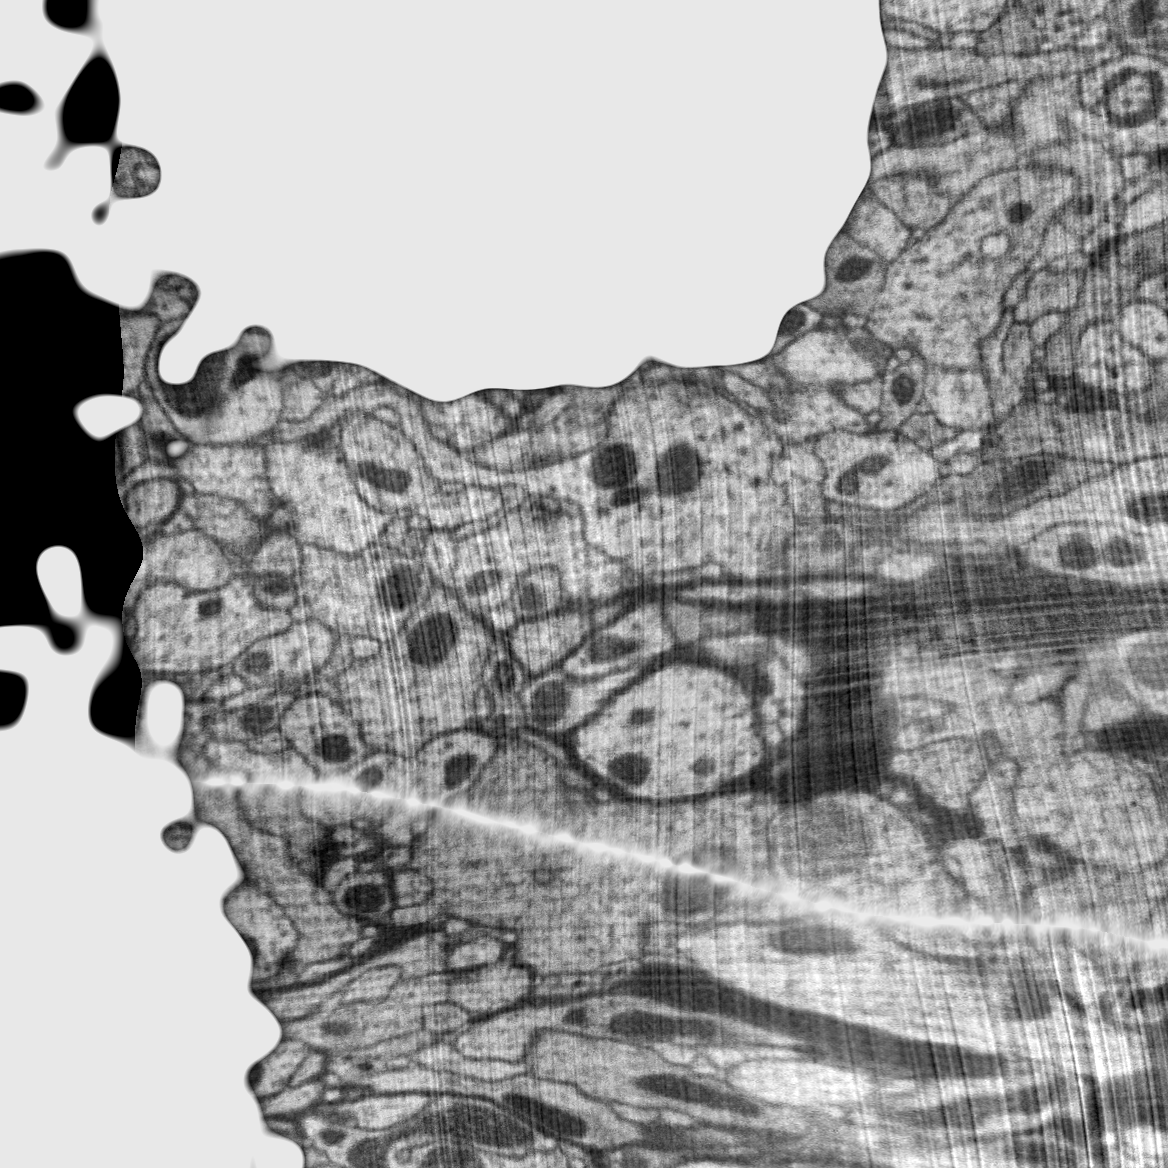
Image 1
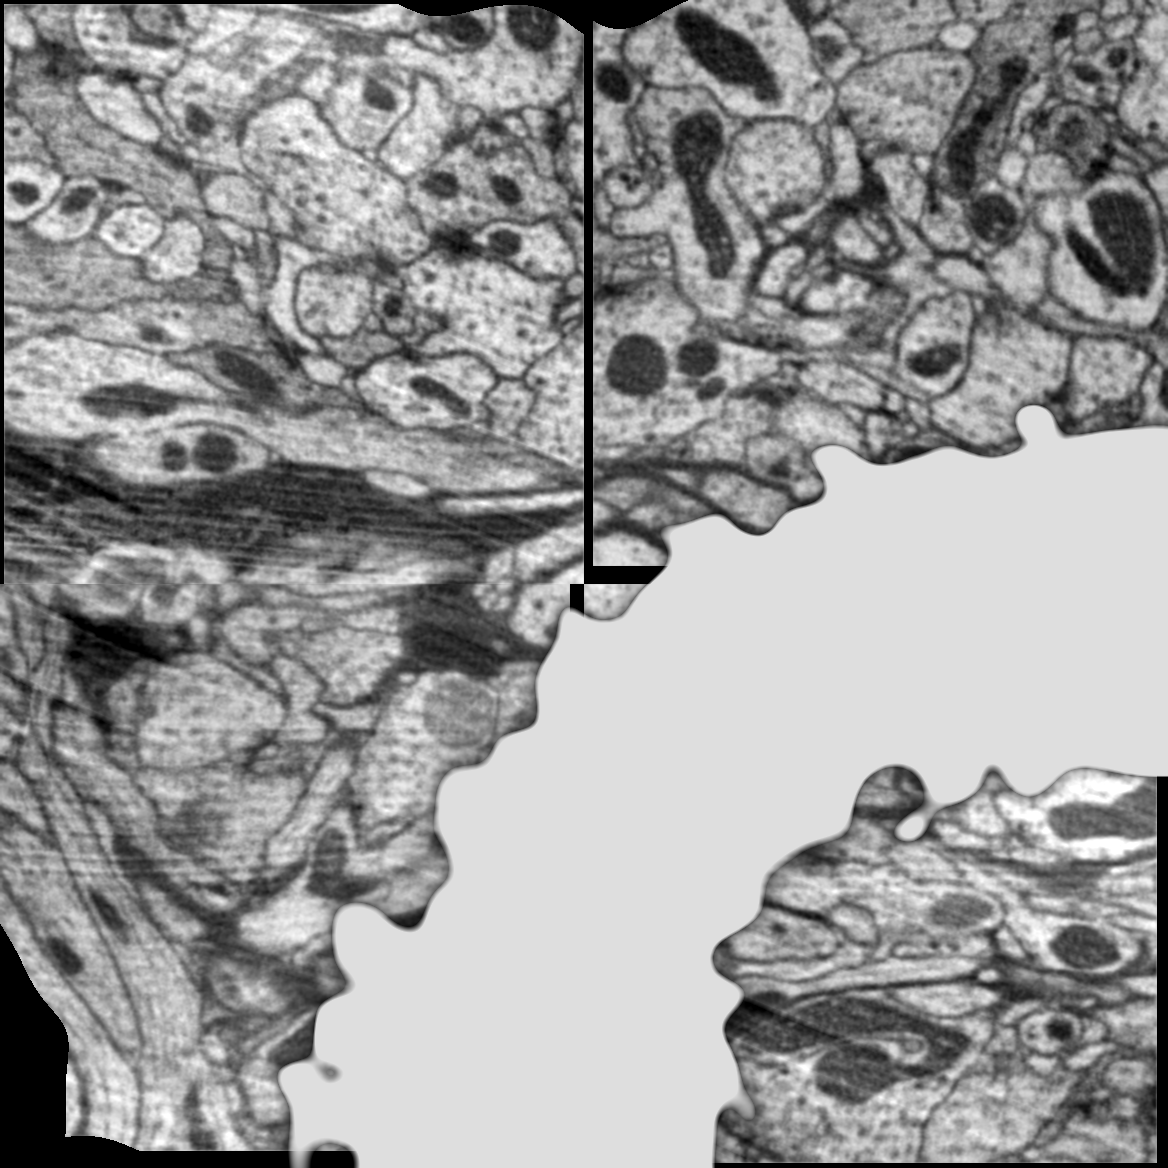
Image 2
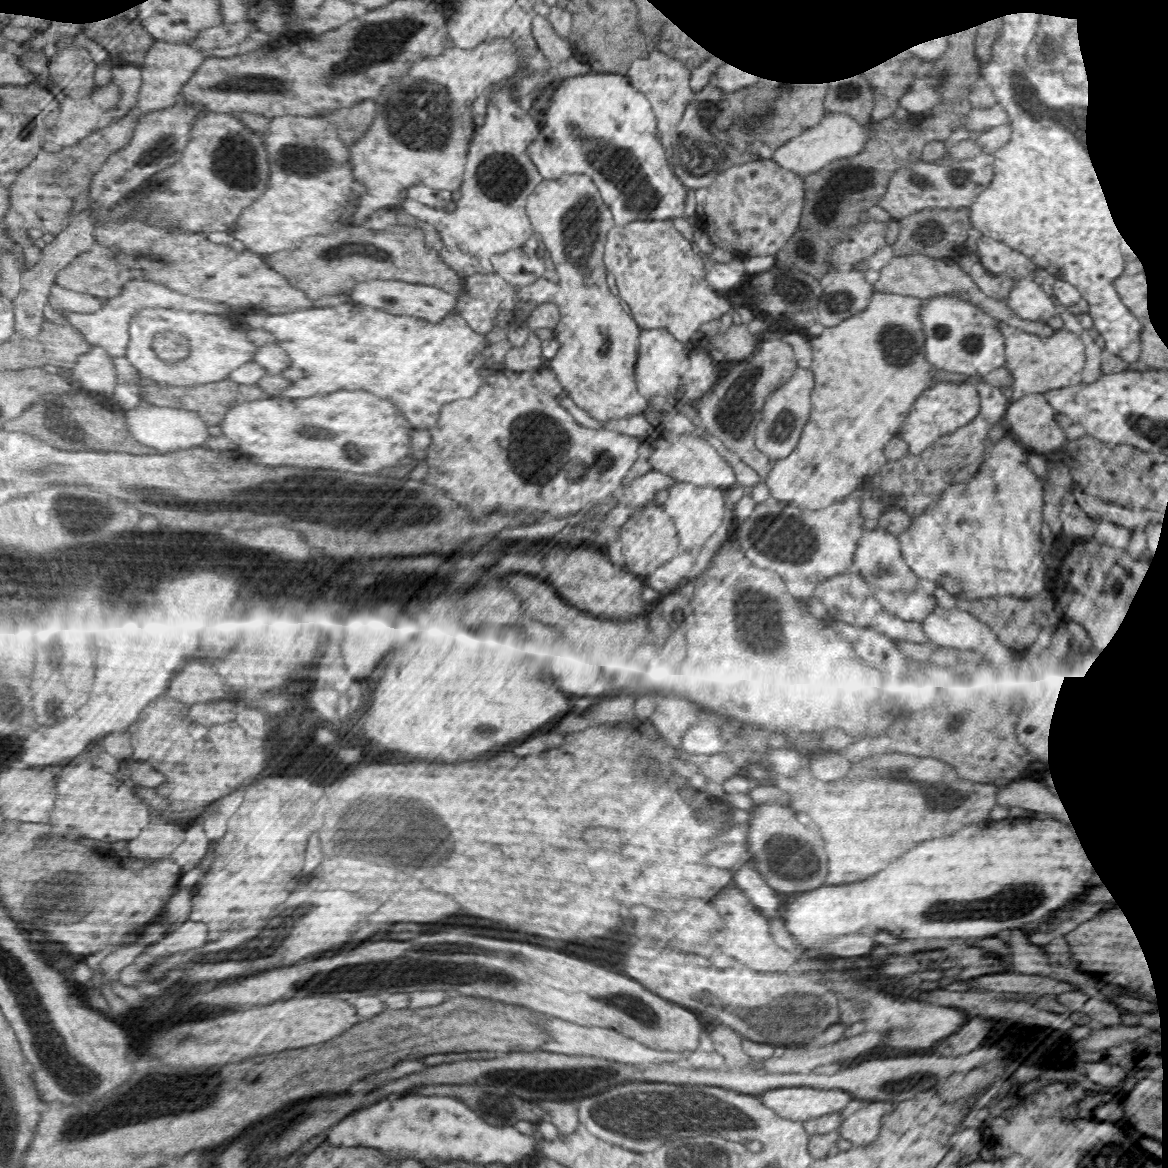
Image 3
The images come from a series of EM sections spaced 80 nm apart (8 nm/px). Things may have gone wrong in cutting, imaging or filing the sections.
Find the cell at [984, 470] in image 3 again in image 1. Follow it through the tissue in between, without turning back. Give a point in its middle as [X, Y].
[203, 632]

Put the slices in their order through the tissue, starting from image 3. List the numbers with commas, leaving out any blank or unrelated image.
3, 2, 1

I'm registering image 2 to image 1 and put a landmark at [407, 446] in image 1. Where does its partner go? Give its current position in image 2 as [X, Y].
[905, 326]

